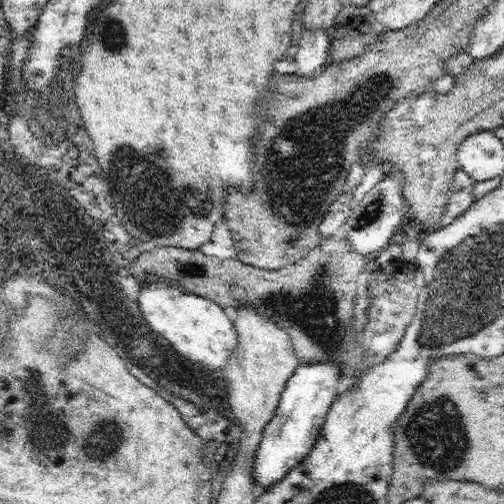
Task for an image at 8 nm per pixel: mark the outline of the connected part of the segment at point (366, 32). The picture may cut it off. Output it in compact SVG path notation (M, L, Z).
M359 16L346 23L336 23L327 30L330 35L327 62L337 63L362 54L379 37L380 29L371 19Z

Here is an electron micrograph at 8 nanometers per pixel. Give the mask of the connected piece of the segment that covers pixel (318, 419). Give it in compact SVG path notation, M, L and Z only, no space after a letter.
M334 362L302 364L293 373L292 378L288 378L280 394L276 414L264 426L259 450L254 456L253 475L256 485L267 491L310 454L320 437L320 428L334 402L338 384L340 370Z

